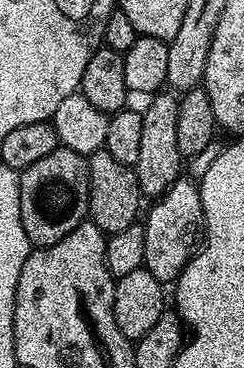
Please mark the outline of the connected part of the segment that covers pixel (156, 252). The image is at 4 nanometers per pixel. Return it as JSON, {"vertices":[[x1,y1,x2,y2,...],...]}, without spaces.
{"vertices":[[180,178,169,186,169,190,154,201,151,209,146,209,144,228,144,260,146,268,153,278,167,286,179,279,185,266,194,258,205,236,203,223,203,203,199,197,199,186,194,179]]}

